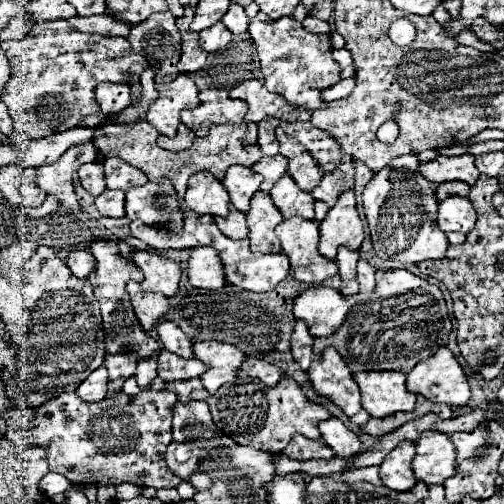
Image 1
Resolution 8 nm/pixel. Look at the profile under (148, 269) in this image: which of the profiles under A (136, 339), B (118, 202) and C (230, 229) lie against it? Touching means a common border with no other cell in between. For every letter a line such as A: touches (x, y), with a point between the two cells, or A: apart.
A: touches (138, 268)
B: apart
C: apart

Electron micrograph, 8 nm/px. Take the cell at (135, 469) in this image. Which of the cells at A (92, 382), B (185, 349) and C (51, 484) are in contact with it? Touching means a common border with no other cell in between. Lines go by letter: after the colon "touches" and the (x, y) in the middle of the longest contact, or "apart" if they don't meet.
A: touches (91, 401)
B: apart
C: touches (62, 475)

